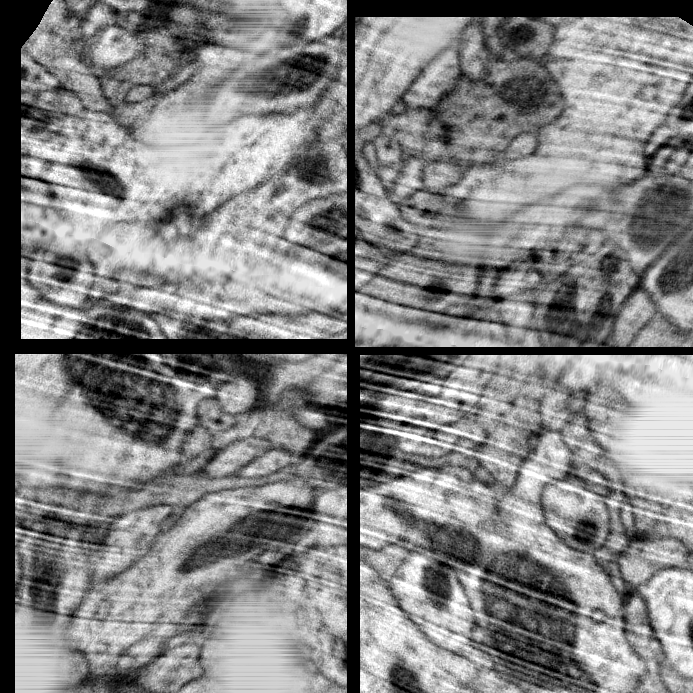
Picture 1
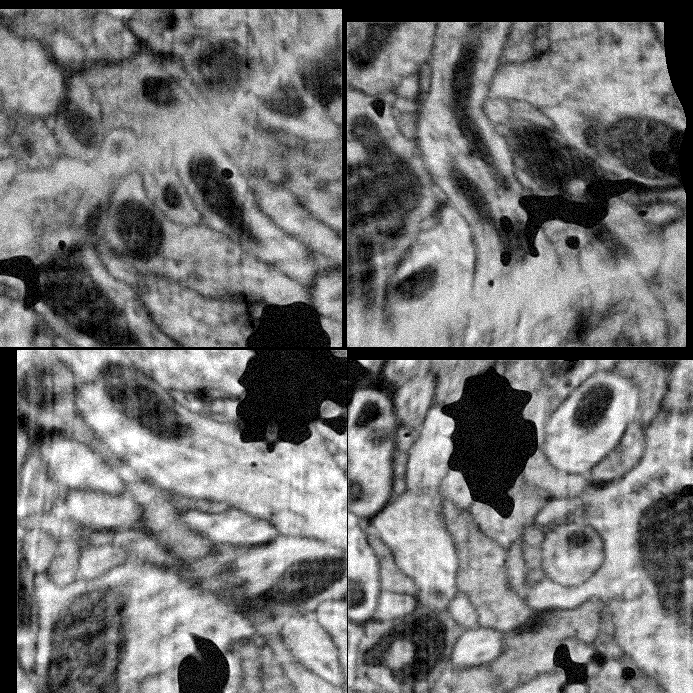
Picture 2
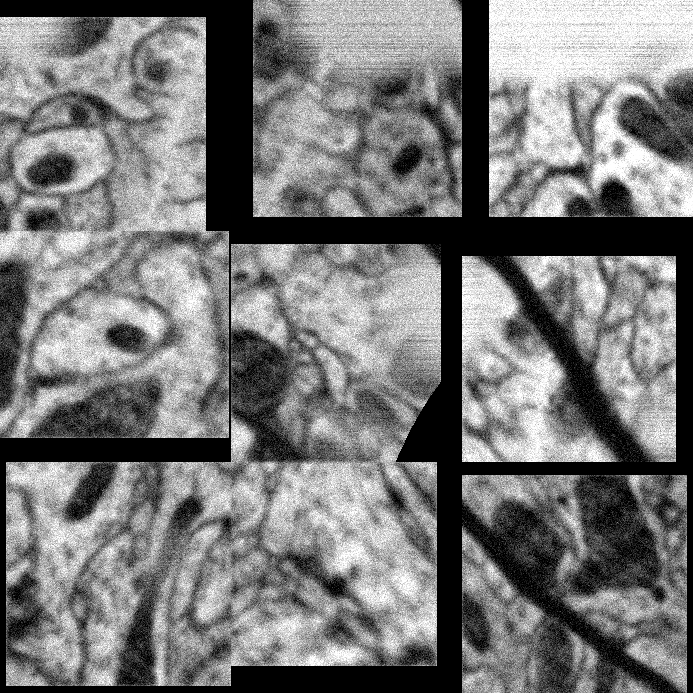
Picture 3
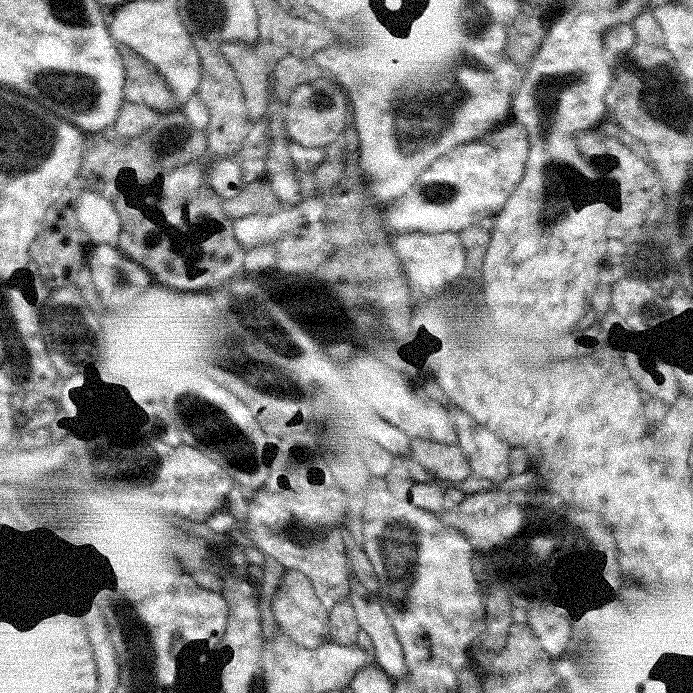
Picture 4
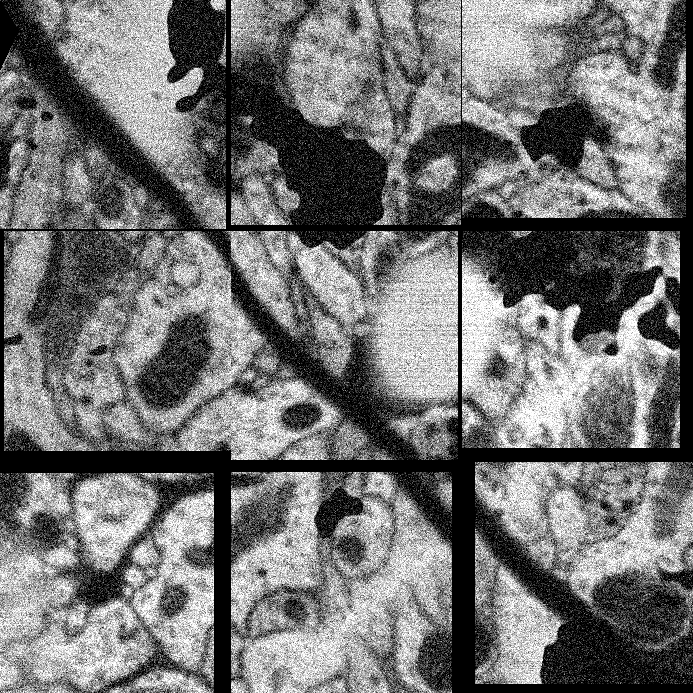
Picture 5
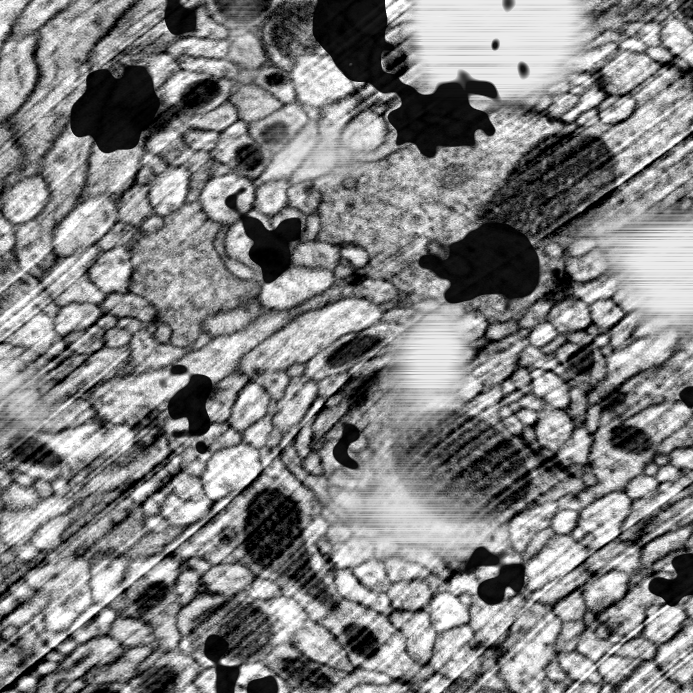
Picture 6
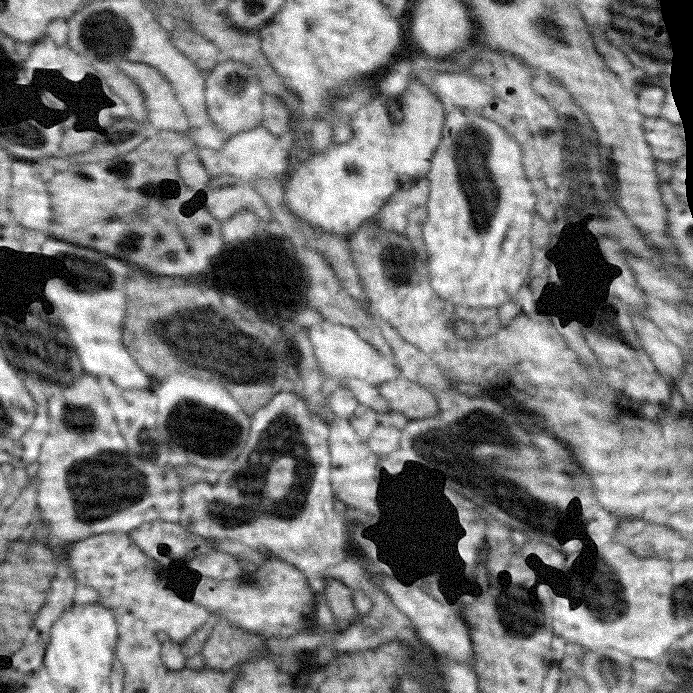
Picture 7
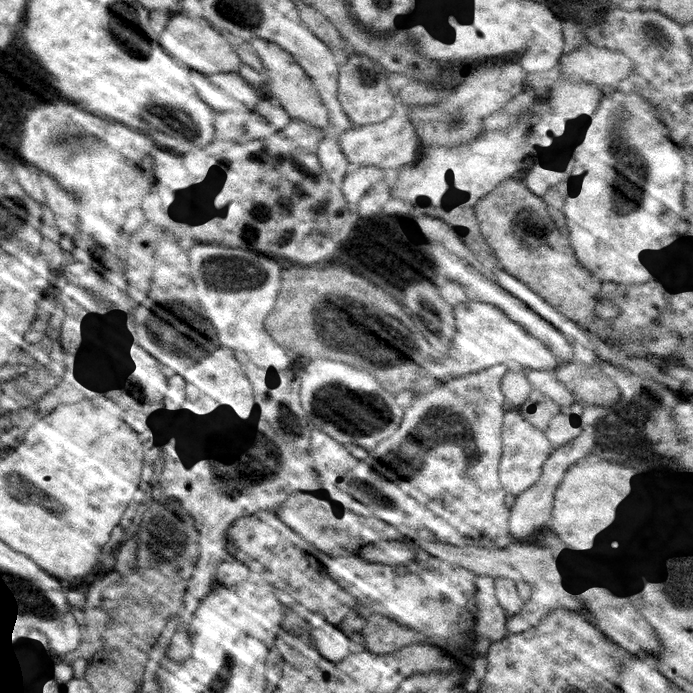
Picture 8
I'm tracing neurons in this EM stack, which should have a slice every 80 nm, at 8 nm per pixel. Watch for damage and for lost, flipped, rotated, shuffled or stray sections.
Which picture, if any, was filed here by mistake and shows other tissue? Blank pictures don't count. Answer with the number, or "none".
6

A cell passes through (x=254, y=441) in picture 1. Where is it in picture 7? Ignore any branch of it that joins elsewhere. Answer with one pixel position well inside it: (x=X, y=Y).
(x=407, y=398)

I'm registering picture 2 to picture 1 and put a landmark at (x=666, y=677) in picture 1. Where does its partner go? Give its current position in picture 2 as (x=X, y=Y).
(x=655, y=404)

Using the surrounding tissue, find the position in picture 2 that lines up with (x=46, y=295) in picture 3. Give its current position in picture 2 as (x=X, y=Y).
(x=487, y=269)

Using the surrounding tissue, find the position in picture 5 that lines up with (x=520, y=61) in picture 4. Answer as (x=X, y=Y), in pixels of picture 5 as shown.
(x=145, y=545)

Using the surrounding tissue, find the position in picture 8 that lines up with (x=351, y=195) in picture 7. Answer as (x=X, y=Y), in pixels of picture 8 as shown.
(x=484, y=171)

